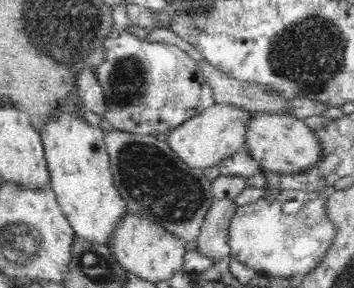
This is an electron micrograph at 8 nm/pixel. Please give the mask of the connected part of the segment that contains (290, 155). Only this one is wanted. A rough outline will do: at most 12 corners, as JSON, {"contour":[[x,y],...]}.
{"contour":[[258,112],[246,150],[265,170],[300,174],[324,160],[317,131]]}

